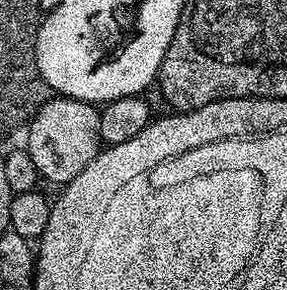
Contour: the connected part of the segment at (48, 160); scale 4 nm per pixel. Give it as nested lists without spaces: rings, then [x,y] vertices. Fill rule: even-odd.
[[[48,97],[36,110],[27,124],[28,143],[26,150],[34,157],[41,180],[63,185],[78,177],[90,161],[102,149],[100,141],[100,113],[93,104],[77,99]]]

